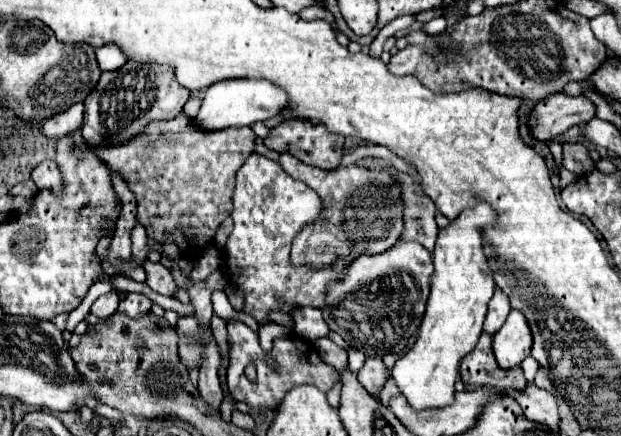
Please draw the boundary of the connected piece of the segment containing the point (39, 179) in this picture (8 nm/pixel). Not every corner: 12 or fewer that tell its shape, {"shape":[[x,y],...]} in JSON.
{"shape":[[44,160],[32,170],[40,190],[54,196],[64,194],[60,168],[54,160]]}

